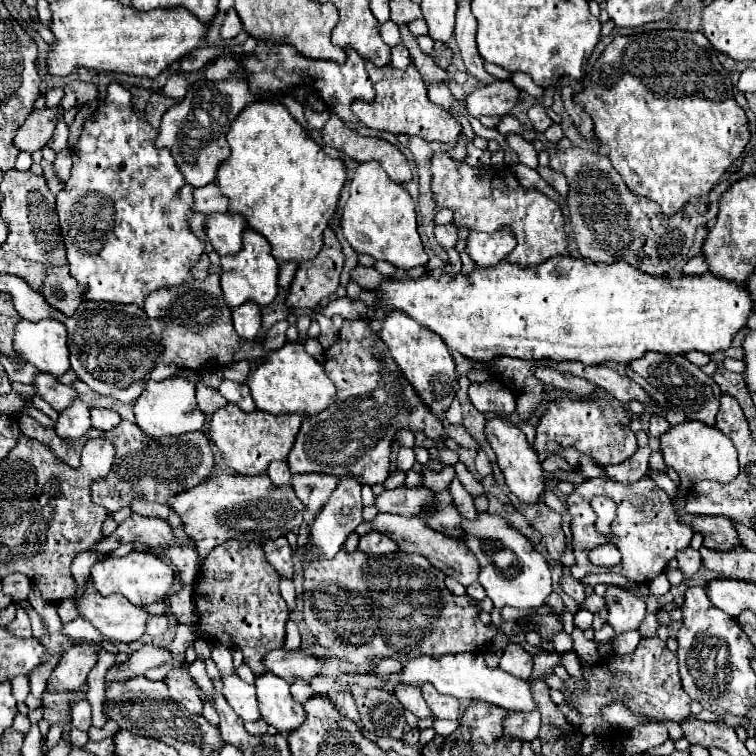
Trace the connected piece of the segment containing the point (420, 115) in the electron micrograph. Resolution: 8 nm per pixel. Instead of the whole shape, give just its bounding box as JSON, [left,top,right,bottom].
[352,62,460,148]

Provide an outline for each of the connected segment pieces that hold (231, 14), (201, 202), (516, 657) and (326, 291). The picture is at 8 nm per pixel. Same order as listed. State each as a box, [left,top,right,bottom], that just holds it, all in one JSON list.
[[222,8,242,40],[192,184,226,214],[500,644,532,680],[286,228,344,310]]

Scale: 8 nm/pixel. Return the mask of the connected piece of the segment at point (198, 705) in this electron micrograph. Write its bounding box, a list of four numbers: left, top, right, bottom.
[164,666,204,714]

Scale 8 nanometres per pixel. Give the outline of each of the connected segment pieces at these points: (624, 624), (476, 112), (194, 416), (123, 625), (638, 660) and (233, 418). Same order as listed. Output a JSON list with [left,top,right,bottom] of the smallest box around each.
[[606,586,646,634],[464,80,520,116],[134,376,206,438],[76,592,150,642],[564,636,690,736],[206,404,302,476]]

